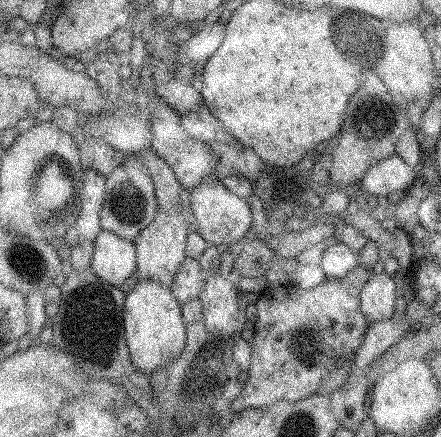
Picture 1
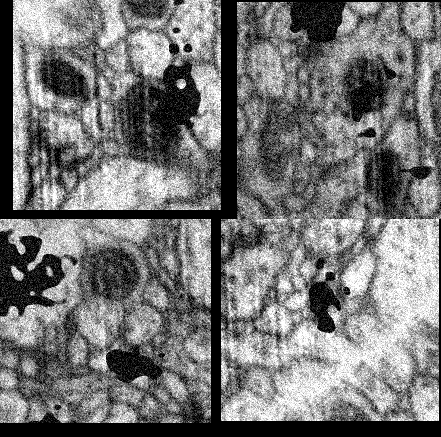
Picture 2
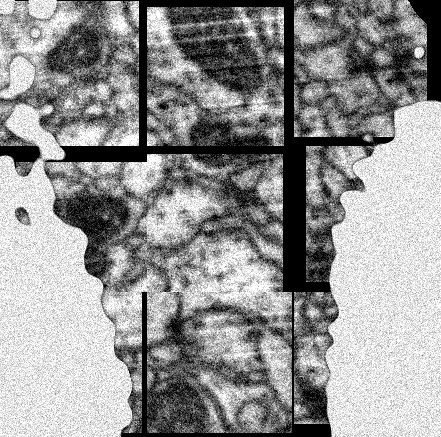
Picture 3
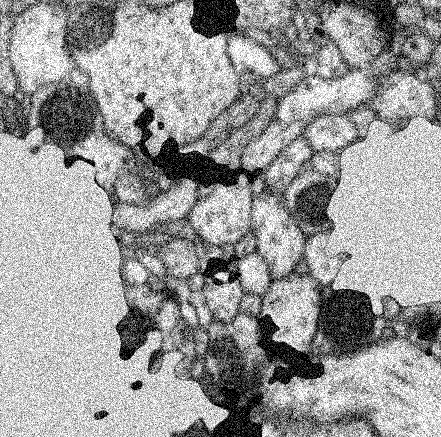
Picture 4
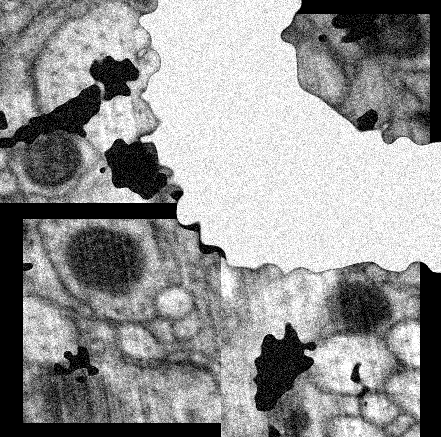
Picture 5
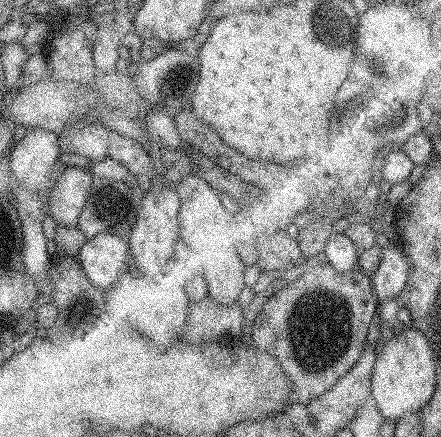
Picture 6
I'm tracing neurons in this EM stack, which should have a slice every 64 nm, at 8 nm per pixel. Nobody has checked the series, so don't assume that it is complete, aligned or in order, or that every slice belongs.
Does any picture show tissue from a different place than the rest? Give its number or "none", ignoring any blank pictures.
3

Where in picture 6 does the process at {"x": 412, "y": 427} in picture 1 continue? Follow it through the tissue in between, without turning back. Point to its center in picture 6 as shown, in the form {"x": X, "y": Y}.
{"x": 403, "y": 377}

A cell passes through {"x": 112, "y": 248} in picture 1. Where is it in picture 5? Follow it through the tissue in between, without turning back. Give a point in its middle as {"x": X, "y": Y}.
{"x": 415, "y": 343}

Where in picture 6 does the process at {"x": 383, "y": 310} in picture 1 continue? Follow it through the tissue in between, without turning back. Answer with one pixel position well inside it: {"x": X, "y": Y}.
{"x": 392, "y": 276}

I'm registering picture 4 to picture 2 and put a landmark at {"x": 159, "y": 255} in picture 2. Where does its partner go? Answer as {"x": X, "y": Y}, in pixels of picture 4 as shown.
{"x": 17, "y": 114}

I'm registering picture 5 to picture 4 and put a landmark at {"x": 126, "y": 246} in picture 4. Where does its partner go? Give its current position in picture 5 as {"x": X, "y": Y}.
{"x": 192, "y": 287}

